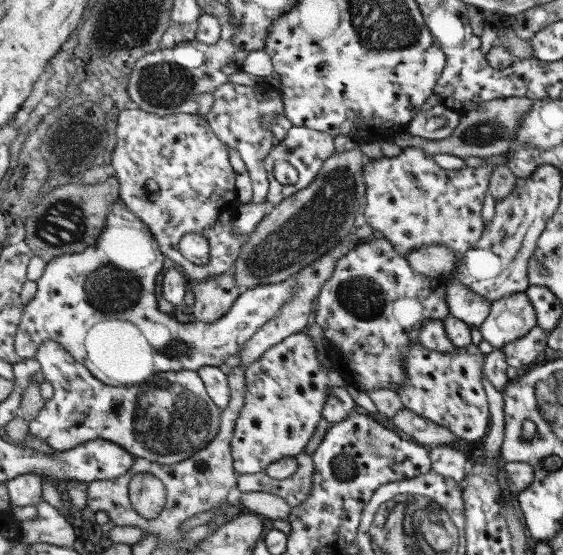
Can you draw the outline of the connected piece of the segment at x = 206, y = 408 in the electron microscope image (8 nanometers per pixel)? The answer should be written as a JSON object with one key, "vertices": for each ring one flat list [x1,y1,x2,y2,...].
{"vertices":[[47,340,39,347,39,350,36,354,36,359,41,363,41,372,46,376,47,382,53,386,54,395,46,401,46,405,39,413,38,418,30,422,30,434,39,435,39,438,46,440,47,444,55,448,56,451,71,450,72,448,79,446,81,443,103,439,121,445,133,456,136,456,137,459,145,457,151,462,172,465,178,462,183,462,184,460,195,456,200,452,200,450,207,448,207,445,217,436,217,434,220,433,221,415,223,414,223,410,211,399,207,386,204,383,204,379,197,371,182,370,179,372,167,371,164,373,157,373,153,380,146,380,145,382,130,387,118,387,109,386,101,379,98,379,96,375,92,373,92,371,90,371,82,362,79,362,61,343,53,340]]}

